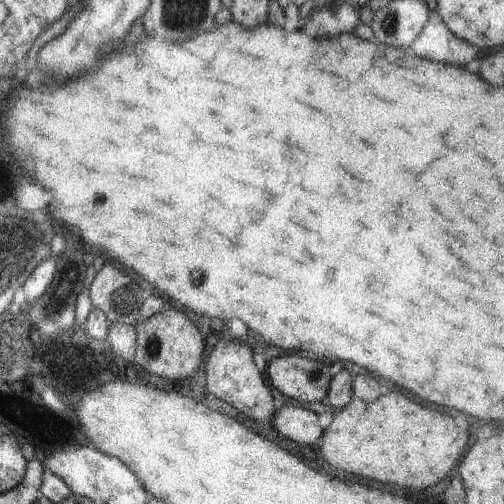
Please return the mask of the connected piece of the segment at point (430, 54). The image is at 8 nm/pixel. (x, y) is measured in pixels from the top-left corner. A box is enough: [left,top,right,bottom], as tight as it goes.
[405,10,477,66]

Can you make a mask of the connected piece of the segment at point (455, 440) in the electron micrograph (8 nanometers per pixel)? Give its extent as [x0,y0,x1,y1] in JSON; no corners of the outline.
[321,390,467,490]

